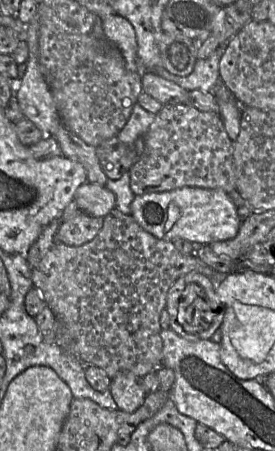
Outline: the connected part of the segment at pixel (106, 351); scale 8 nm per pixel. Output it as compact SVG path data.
M114 208L103 218L103 225L98 235L80 246L69 246L61 242L56 242L48 253L42 258L39 264L32 268L32 282L41 293L44 301L50 307L57 320L57 343L62 348L68 348L84 365L95 365L103 369L112 379L120 372L130 372L141 379L150 372L157 372L163 365L163 344L161 339L160 314L166 306L167 293L174 282L189 272L199 272L212 280L215 286L219 285L226 275L217 274L214 269L202 262L195 255L185 255L180 253L171 241L156 238L145 231L133 218L131 214L124 214Z

